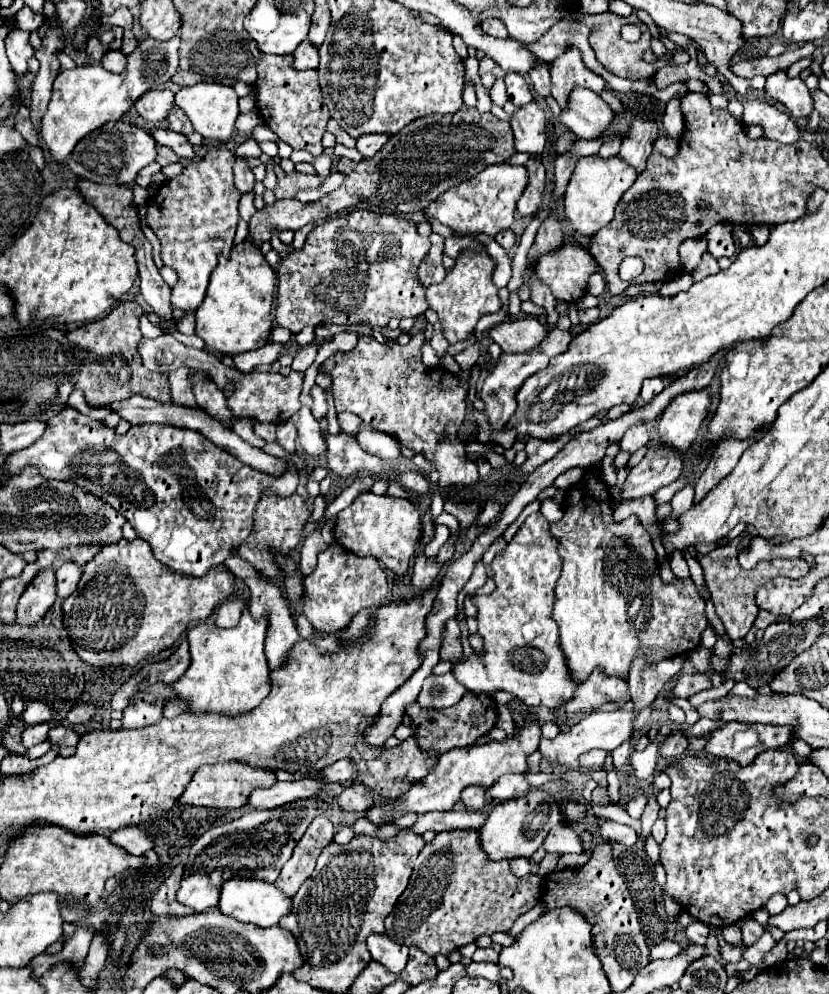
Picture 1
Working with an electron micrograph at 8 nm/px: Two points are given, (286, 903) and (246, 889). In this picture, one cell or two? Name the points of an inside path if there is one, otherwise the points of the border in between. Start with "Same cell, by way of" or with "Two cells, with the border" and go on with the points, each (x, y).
Same cell, by way of (264, 906)

